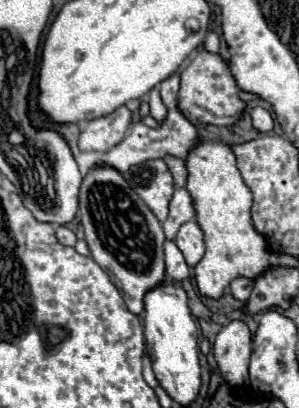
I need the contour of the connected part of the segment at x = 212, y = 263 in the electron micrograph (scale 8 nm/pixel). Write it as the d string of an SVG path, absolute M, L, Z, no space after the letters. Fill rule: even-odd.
M200 139L198 147L190 149L184 159L188 169L186 189L192 197L196 223L204 231L206 255L194 267L196 285L206 297L220 297L228 283L236 277L256 277L270 263L270 253L264 237L260 237L250 221L252 193L242 181L242 175L236 167L236 155L232 147L222 139Z

